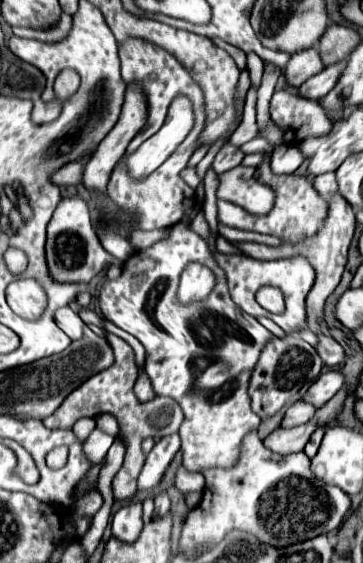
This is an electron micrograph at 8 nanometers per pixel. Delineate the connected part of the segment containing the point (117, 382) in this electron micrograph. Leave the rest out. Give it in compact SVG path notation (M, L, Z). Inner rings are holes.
M106 334L106 340L110 342L110 346L114 350L114 364L110 368L98 372L94 378L88 378L82 386L78 386L70 394L70 398L66 398L66 402L62 402L62 406L52 416L44 418L42 422L46 428L70 430L74 426L74 422L80 418L92 418L92 416L98 416L104 412L112 414L120 424L118 438L122 438L122 442L126 446L124 464L112 480L112 494L114 494L114 498L130 498L136 492L136 480L138 480L138 474L144 464L140 442L148 436L168 436L168 434L178 432L184 414L182 414L178 402L174 402L172 398L156 396L150 402L138 402L138 398L132 392L132 386L138 376L138 366L134 362L134 350L122 338L118 338L114 334ZM162 420L164 420L164 428L162 428Z

